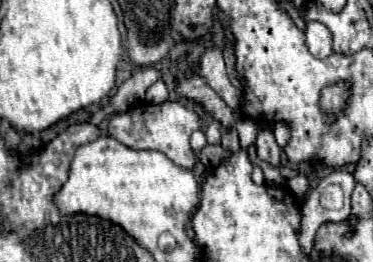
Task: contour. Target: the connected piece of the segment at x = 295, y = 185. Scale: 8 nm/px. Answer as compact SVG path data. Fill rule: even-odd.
M297 175L288 180L288 188L292 195L298 200L304 197L304 194L307 192L309 181L304 175Z

